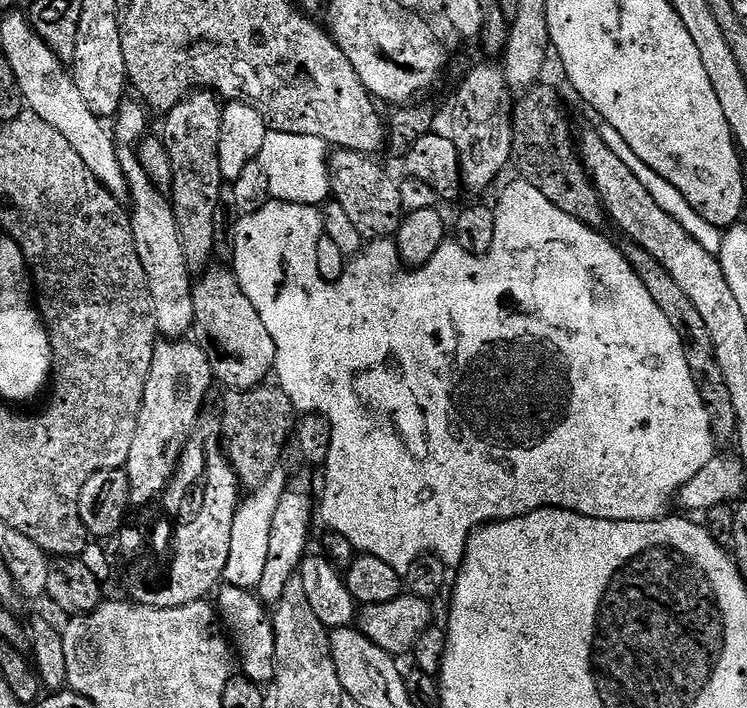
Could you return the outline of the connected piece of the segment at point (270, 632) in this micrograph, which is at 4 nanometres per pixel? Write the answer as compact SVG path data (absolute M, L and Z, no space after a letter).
M225 583L219 589L219 592L220 597L214 600L215 607L218 609L218 620L223 631L230 637L230 643L235 655L238 657L239 671L248 676L255 684L261 686L271 685L276 678L276 632L272 628L272 617L269 609L255 591L247 588L239 588Z

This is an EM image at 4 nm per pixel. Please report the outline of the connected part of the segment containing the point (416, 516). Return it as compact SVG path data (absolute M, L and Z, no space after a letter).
M270 130L266 134L266 142L262 142L262 150L260 151L258 162L262 166L262 170L266 170L268 194L272 201L264 204L258 210L239 217L240 221L236 224L236 264L234 263L234 271L242 290L246 294L246 298L250 298L250 303L253 304L254 310L258 310L258 318L262 318L262 326L266 326L266 330L270 330L270 338L274 338L274 346L276 347L274 376L275 379L280 379L277 380L278 387L290 398L292 407L297 413L324 416L330 422L330 430L332 431L330 454L328 455L328 463L323 469L323 472L325 471L324 501L321 504L319 501L318 514L319 517L320 514L322 516L326 526L325 529L342 534L342 538L346 538L346 542L350 542L350 546L354 546L357 553L373 556L374 558L382 558L382 562L394 566L396 572L404 574L410 570L411 564L416 559L427 554L437 556L447 566L458 566L464 561L464 551L468 545L468 537L476 529L483 528L485 524L492 524L495 520L513 520L519 516L530 514L539 508L565 508L583 516L602 518L603 520L654 520L665 515L666 509L664 507L671 500L673 503L674 497L679 493L680 488L686 486L686 482L690 482L690 478L694 478L694 474L698 474L698 470L702 470L702 466L706 466L706 462L710 462L713 456L717 455L718 448L716 447L718 447L718 441L715 434L712 433L710 418L706 414L706 406L702 402L702 394L698 394L698 386L690 374L690 366L686 366L684 343L678 338L678 330L674 330L674 326L670 326L670 318L666 318L666 314L662 314L662 310L658 310L657 304L654 303L654 298L650 298L650 293L646 290L646 286L642 286L642 278L638 278L638 274L630 266L630 262L624 256L623 251L619 247L615 248L603 236L605 234L603 231L578 222L578 218L558 210L558 206L554 206L554 202L550 202L550 198L546 198L546 194L542 194L542 190L534 190L534 186L530 186L519 178L513 179L513 184L505 186L504 193L500 196L500 205L495 205L494 208L496 213L494 242L486 253L473 254L462 250L455 243L446 242L438 250L438 254L434 254L434 258L430 258L430 262L419 265L415 270L408 270L412 272L403 272L400 269L402 257L400 251L396 248L395 239L374 240L365 243L363 249L347 261L342 278L331 284L323 280L318 274L318 250L316 249L316 244L321 241L325 233L323 213L319 207L308 205L323 205L332 196L330 146L322 138Z

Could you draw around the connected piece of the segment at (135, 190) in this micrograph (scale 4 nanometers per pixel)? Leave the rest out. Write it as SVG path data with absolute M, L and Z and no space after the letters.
M135 103L121 104L119 112L114 117L116 123L114 139L119 145L116 153L118 162L122 164L122 174L128 183L127 199L132 200L130 215L134 246L138 250L142 270L146 270L146 282L152 299L152 317L156 320L157 333L164 338L184 338L192 332L194 322L194 298L192 297L194 276L188 270L186 254L182 254L182 242L178 238L178 226L174 218L172 201L165 193L157 190L154 182L150 182L146 170L142 170L142 162L138 162L132 149L150 132L149 109L143 103Z

